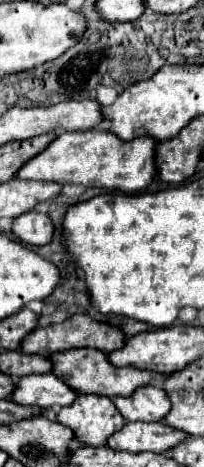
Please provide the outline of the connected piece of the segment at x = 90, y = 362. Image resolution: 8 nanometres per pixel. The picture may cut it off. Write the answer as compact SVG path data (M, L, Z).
M95 349L59 351L55 355L49 355L49 361L53 363L51 373L63 379L67 385L71 385L71 389L75 389L79 395L95 393L95 395L105 395L113 399L119 395L131 395L139 385L147 385L149 381L161 383L165 379L165 375L159 375L159 373L147 373L147 371L139 371L133 367L113 367L107 355Z

